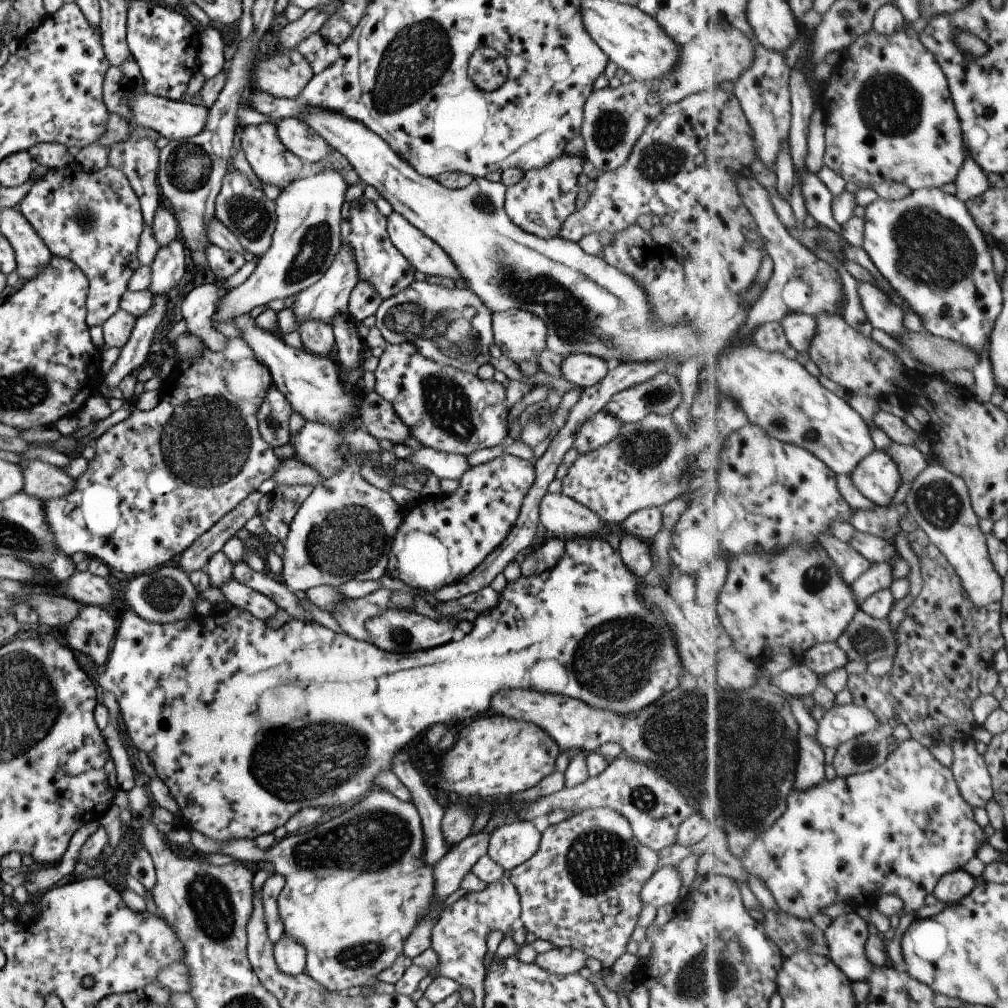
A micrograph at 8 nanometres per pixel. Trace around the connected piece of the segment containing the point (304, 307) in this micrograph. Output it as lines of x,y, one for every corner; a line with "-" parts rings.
341,244
332,266
328,267
324,276
316,284
302,290
288,301
289,307
296,316
296,322
299,324
308,318
308,320
320,320
320,322
326,322
326,324
333,326
336,314
346,314
350,293
359,280
360,274
358,274
358,266
356,266
356,256
348,244

